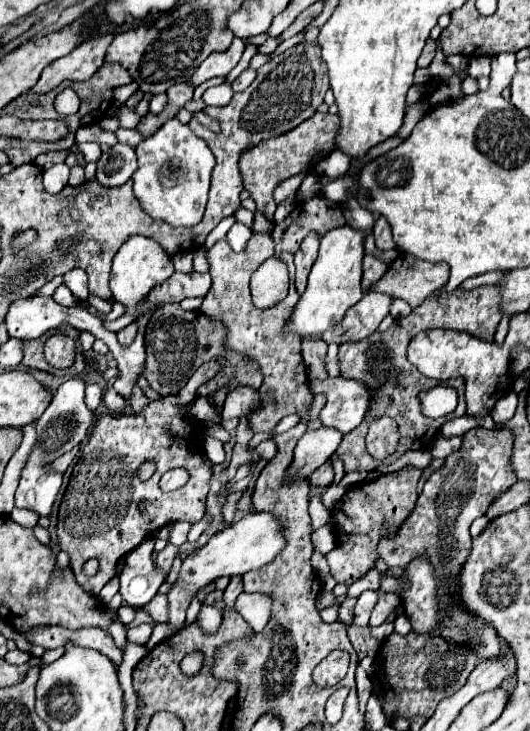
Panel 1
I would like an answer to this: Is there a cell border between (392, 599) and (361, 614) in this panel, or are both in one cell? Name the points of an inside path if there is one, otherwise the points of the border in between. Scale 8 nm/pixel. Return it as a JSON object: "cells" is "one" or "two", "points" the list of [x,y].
{"cells":"two","points":[[369,626],[370,616],[373,612],[373,607],[375,607],[375,603],[377,603],[377,601],[379,600],[379,593]]}

